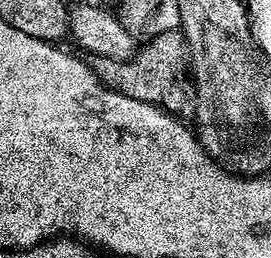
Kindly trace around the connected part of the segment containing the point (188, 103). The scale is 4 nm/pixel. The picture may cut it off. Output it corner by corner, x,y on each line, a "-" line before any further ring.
180,30
161,33
159,37
148,40
142,47
145,48
142,51
140,48
132,61
94,58
91,63
93,72
111,89
127,97
156,103
171,115
192,116
197,106
197,98
193,96
193,85
189,74
189,46
185,44
185,36

